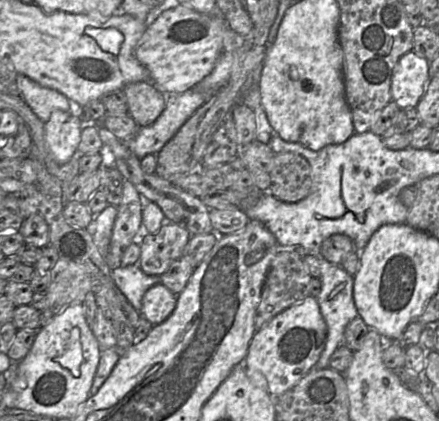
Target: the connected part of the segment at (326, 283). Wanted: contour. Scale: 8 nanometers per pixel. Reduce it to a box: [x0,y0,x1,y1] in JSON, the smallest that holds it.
[313,257,358,369]

